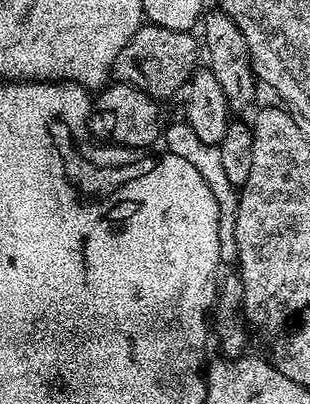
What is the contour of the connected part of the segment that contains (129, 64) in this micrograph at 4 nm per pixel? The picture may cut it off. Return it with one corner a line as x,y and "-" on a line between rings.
149,22
143,23
120,50
120,54
116,54
112,69
113,79
119,84
138,88
143,94
162,102
165,96
180,91
182,87
185,89
190,77
199,67
200,40
194,35
193,31
168,30

